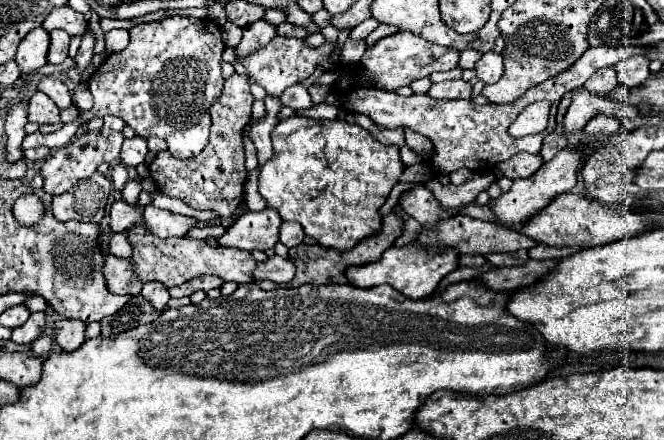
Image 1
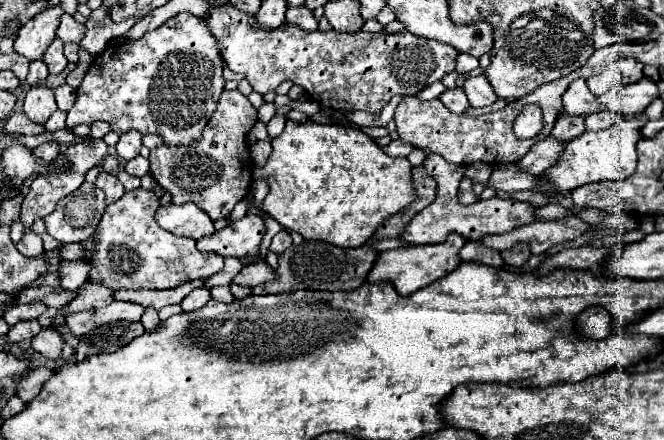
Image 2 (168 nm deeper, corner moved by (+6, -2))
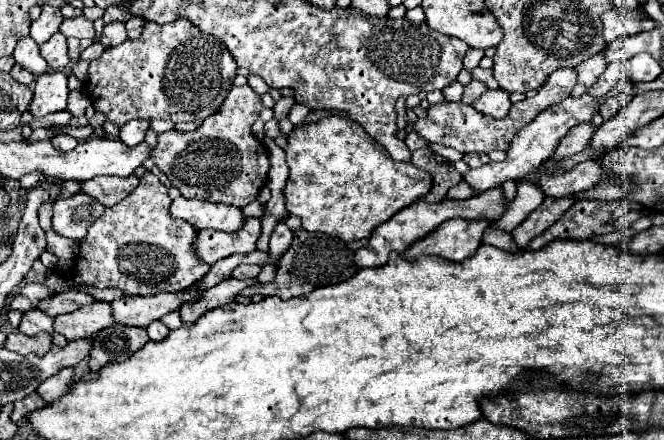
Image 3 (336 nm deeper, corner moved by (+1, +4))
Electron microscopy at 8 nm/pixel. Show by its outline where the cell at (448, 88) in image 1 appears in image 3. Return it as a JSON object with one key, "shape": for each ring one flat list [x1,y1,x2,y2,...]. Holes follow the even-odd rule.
{"shape":[[471,80,471,82,465,86,463,102,465,102,465,104,473,104,473,102,477,100,477,96,485,94,485,90,487,90,487,86,485,86,483,82,479,82,479,80]]}

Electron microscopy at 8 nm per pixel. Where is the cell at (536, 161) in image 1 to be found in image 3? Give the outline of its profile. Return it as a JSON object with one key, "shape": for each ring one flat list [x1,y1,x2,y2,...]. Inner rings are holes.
{"shape":[[591,122,585,124,577,124,573,130,567,132,567,136,559,142,555,154,551,156,553,160,563,160,565,156,573,156,577,152,583,152,589,146,589,140,595,132,595,126]]}

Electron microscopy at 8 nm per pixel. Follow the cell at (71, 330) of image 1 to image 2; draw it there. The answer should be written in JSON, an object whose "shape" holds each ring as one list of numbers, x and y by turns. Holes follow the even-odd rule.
{"shape":[[42,328,40,334,32,338,32,348,46,358,60,358,64,348,64,336,56,328]]}

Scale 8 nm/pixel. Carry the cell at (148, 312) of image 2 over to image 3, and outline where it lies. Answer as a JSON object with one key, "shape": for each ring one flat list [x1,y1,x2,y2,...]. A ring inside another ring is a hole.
{"shape":[[157,320,157,322,153,322,151,326,147,326,147,334,149,334,149,340,161,342,161,340,165,340,165,338,169,336,169,328,163,326,163,324]]}

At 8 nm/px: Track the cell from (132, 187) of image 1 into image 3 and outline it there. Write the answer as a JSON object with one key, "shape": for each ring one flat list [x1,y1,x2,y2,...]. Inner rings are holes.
{"shape":[[145,172,139,186,127,198,107,208,103,216,89,226,71,270,67,274,51,270,45,286,53,294,63,292,65,284,69,288,119,288,129,296,153,296,157,292,181,292,189,288,209,272,209,264,195,256,193,240,197,230,185,220,173,220,169,216,169,204,167,188,155,174]]}

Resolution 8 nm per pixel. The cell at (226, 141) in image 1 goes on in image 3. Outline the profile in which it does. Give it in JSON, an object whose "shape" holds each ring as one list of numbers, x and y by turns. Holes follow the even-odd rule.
{"shape":[[233,86,225,104,221,104,217,114,209,116,201,128,193,132,171,130,159,134,159,142,153,148,151,158,185,198,223,202,243,208,257,200,271,168,267,148,251,132,253,122,259,120,261,108,261,98,249,86]]}

